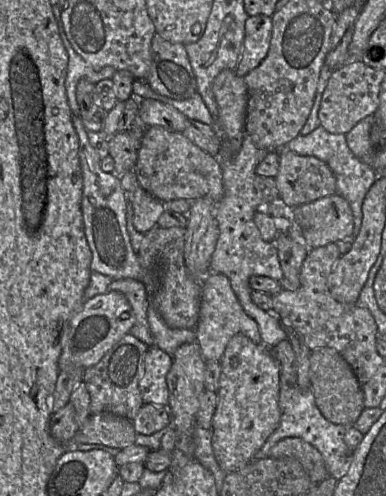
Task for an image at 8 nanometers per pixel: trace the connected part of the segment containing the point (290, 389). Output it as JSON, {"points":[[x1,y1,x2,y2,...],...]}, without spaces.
{"points":[[285,378,280,390,279,408,281,414,279,426,255,454,254,460,269,457,270,450,280,440,287,437,298,437,318,449,323,456,330,477,341,479,347,473,352,462,353,449,350,449,344,441,348,427,334,424,323,416,311,388,300,388,297,384,286,382]]}

